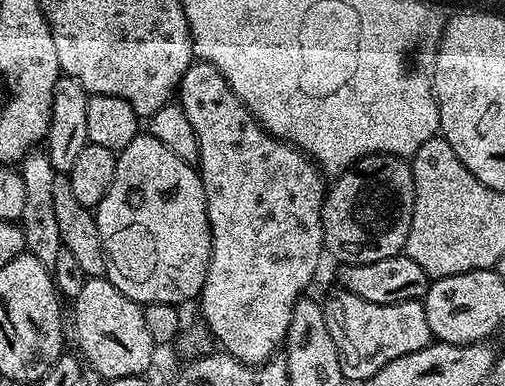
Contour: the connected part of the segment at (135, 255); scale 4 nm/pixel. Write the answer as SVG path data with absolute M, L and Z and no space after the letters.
M147 131L141 132L134 139L130 139L130 143L126 148L119 150L116 158L114 183L110 183L110 191L106 191L106 199L102 199L102 203L96 206L94 212L98 223L98 235L102 235L102 247L104 254L108 257L106 276L110 283L114 283L114 287L118 287L118 291L122 291L122 295L126 295L132 301L139 301L141 306L166 303L180 307L183 306L183 301L195 302L199 298L202 287L206 283L206 275L210 267L210 255L212 254L212 232L206 211L204 184L199 172L182 159L178 159L178 155L174 155L174 151L170 151L170 147L158 143L158 139L154 139L152 134Z

